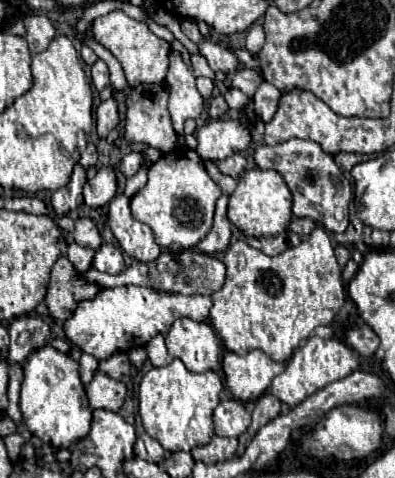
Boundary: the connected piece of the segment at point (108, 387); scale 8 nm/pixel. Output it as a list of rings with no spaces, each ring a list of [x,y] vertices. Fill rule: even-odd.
[[[95,372],[95,378],[91,384],[85,386],[87,398],[89,398],[89,408],[91,410],[109,410],[109,412],[119,412],[119,408],[125,402],[127,388],[123,382],[109,378],[103,372]]]

